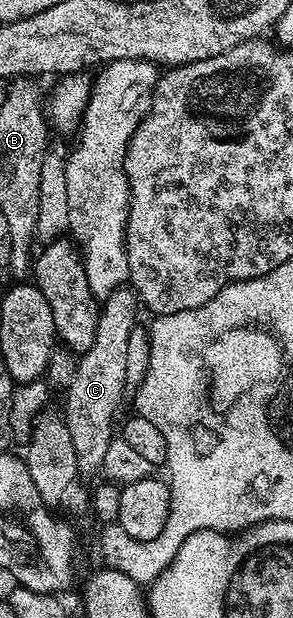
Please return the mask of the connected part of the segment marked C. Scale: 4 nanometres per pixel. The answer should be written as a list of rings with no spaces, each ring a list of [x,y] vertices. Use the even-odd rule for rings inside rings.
[[[128,286],[115,290],[102,302],[93,346],[78,358],[79,363],[67,391],[63,418],[82,478],[102,470],[109,443],[113,440],[113,419],[127,389],[124,383],[126,344],[137,323],[137,304],[138,298]]]

